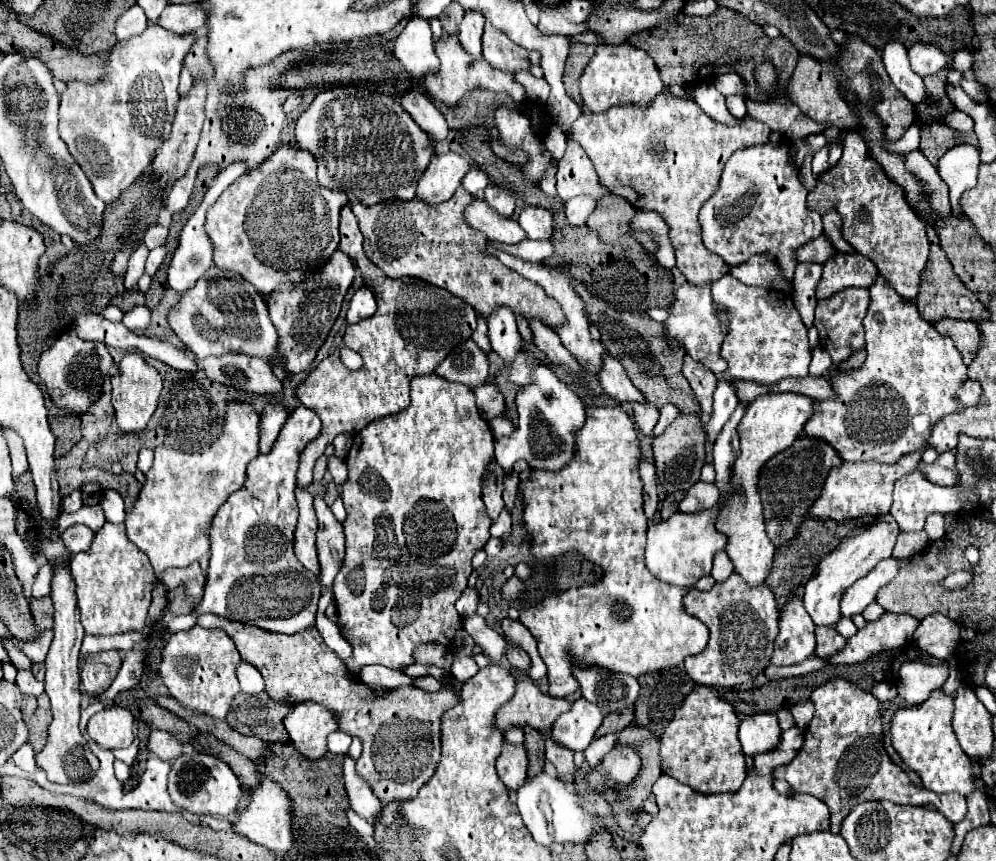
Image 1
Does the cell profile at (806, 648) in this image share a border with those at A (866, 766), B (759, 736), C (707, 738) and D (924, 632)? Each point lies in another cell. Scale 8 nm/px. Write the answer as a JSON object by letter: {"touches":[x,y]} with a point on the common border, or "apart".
{"A":"apart","B":"apart","C":"apart","D":"apart"}

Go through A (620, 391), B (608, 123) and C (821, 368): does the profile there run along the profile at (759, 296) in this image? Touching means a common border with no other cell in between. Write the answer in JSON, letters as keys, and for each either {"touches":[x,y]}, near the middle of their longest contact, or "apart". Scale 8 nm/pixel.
{"A":"apart","B":{"touches":[719,278]},"C":{"touches":[810,361]}}

